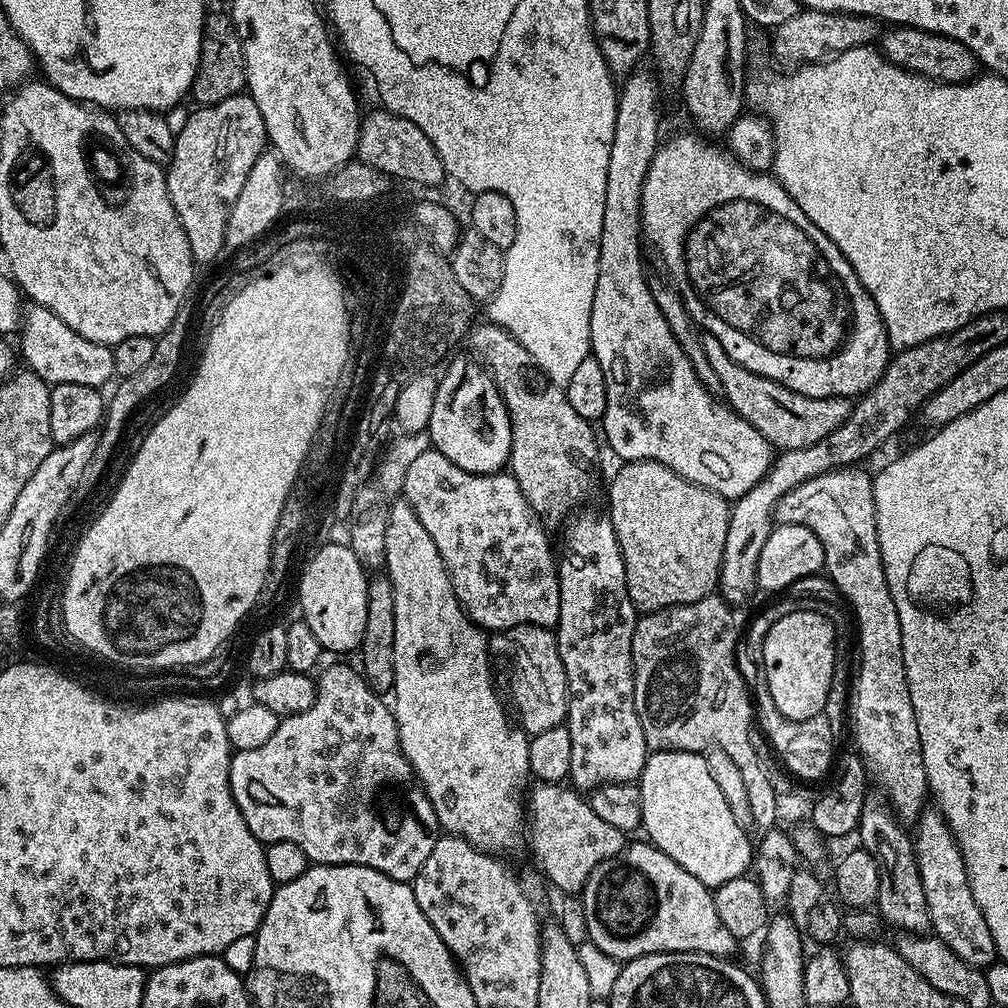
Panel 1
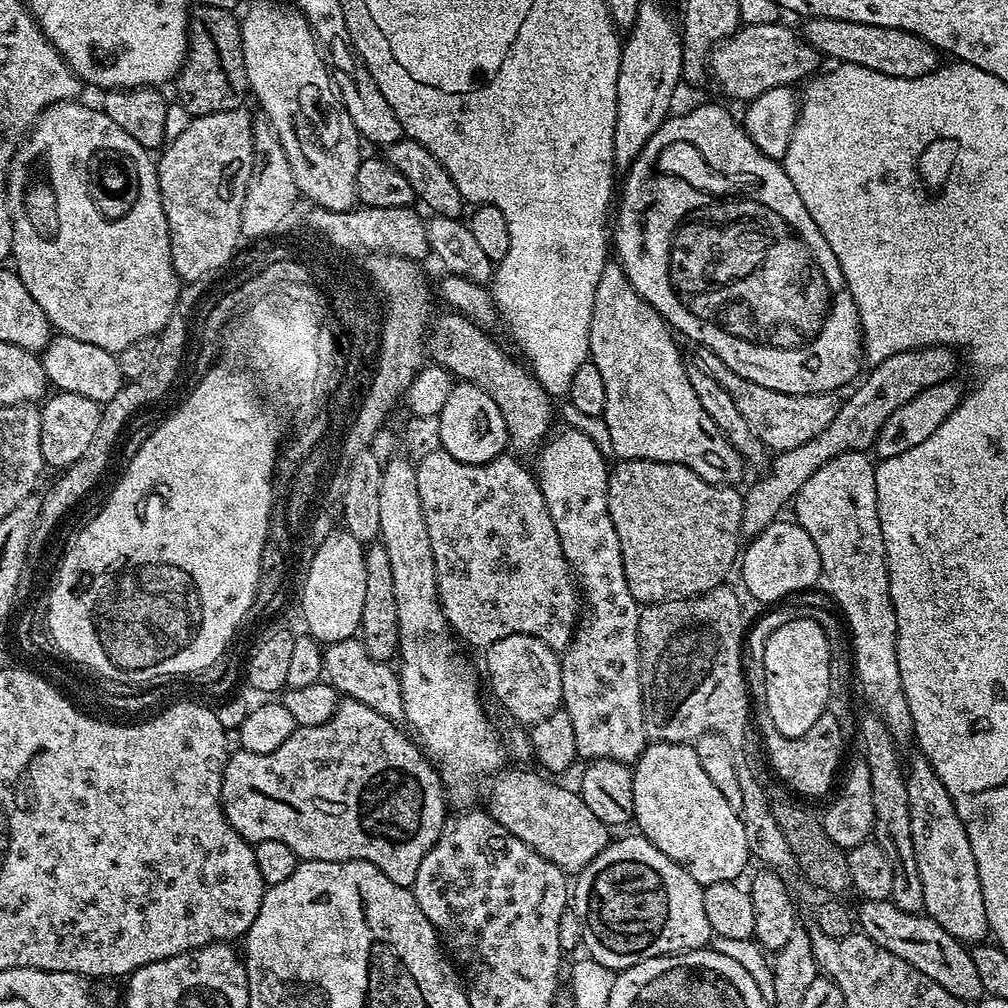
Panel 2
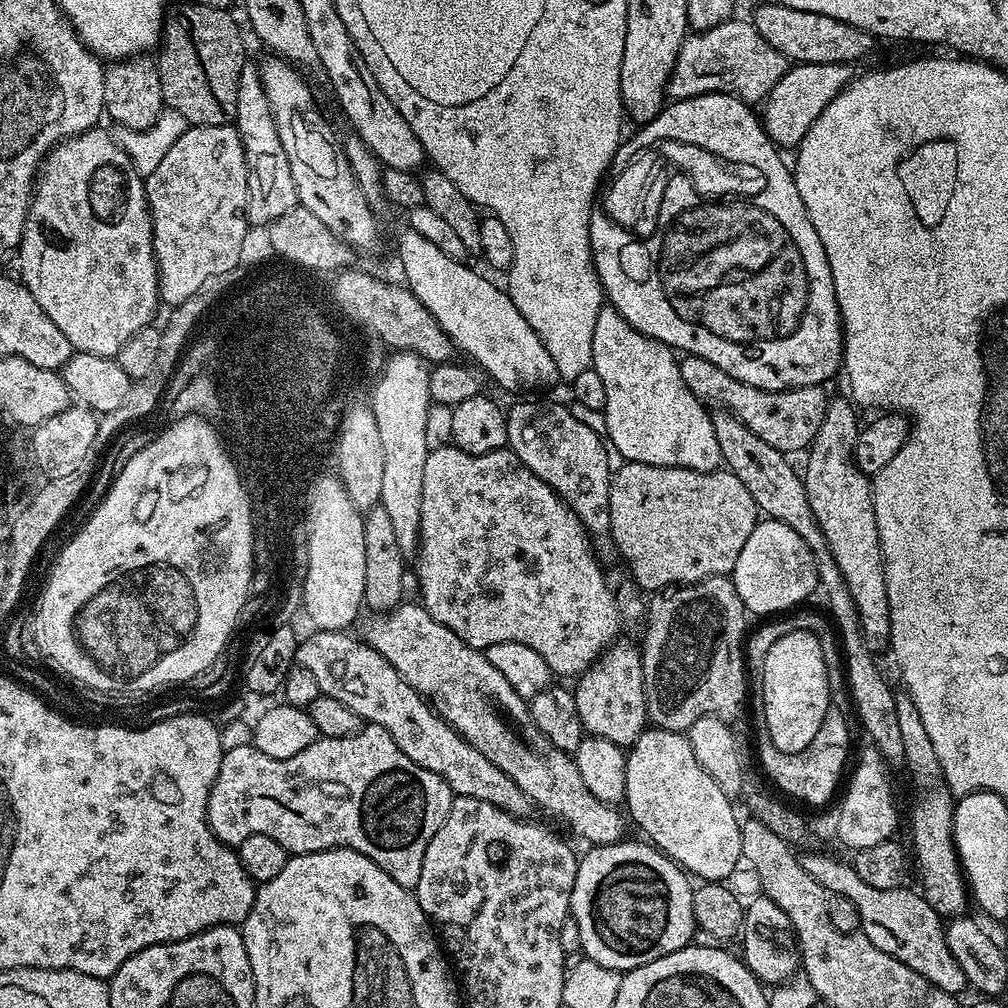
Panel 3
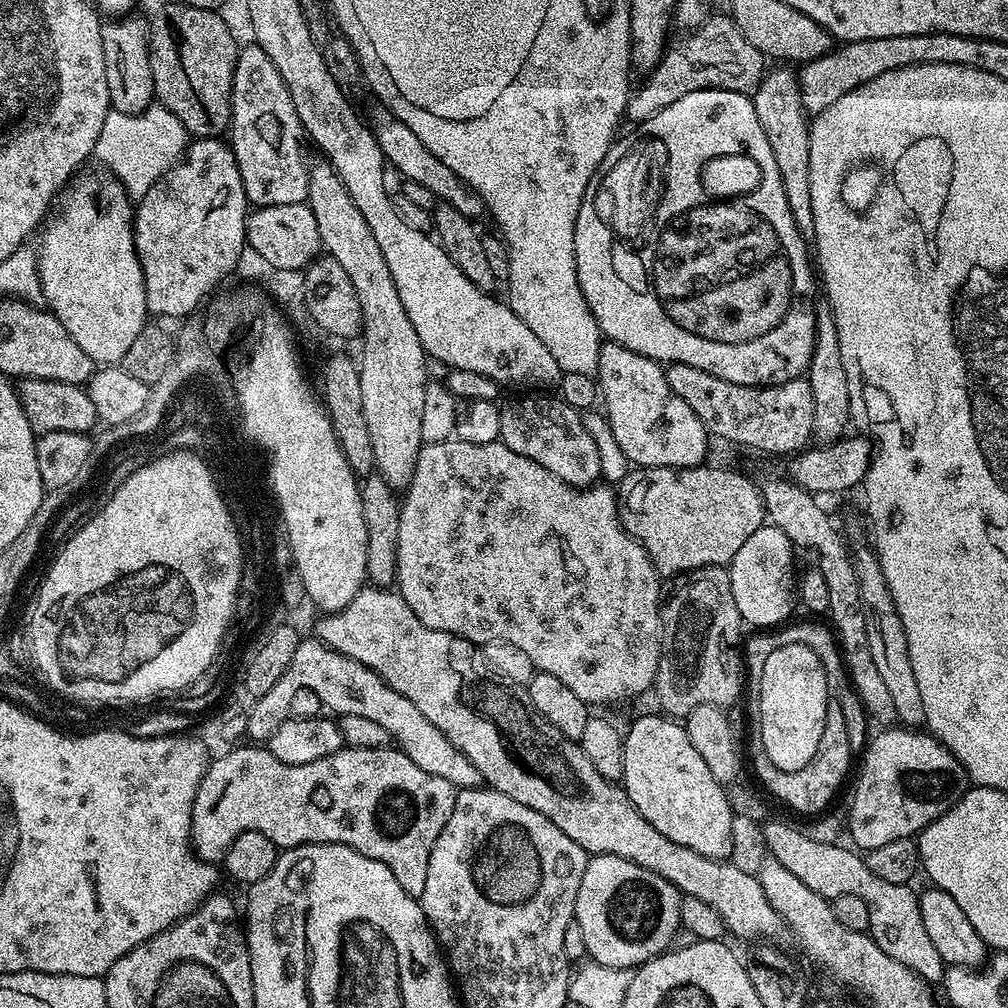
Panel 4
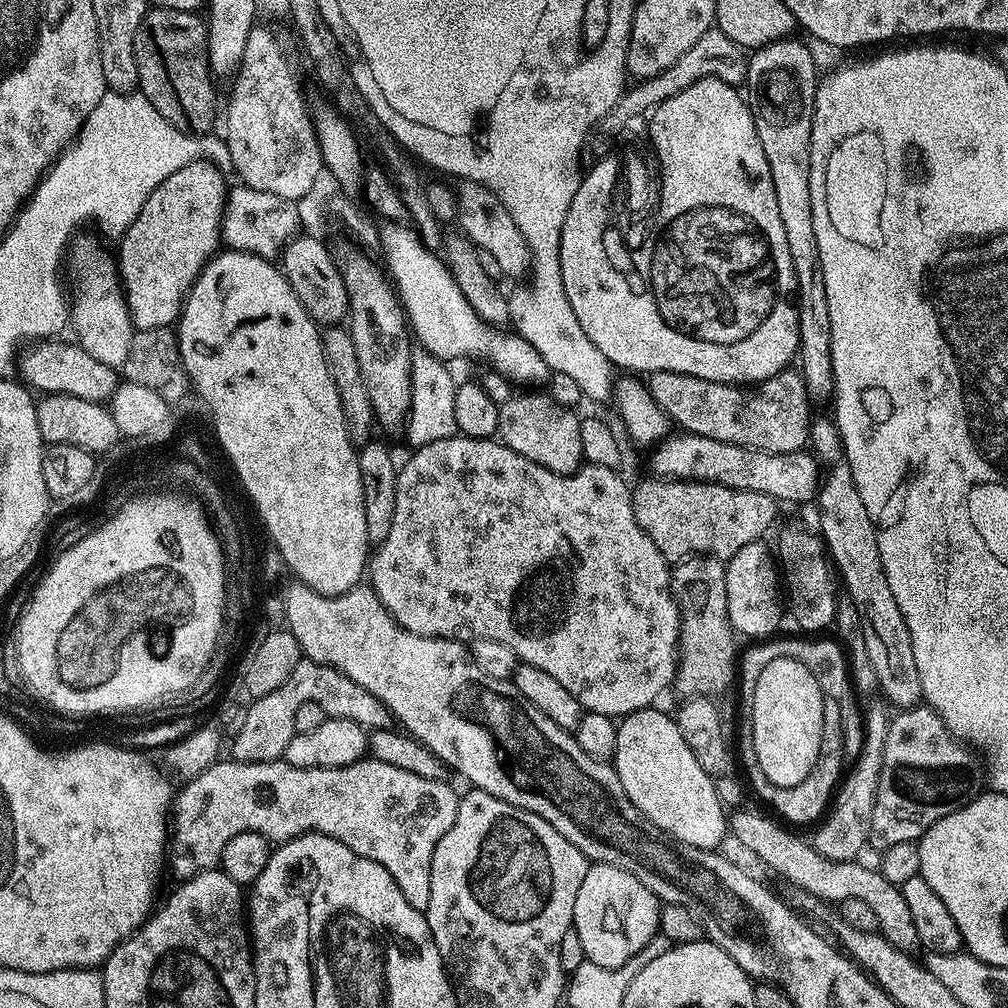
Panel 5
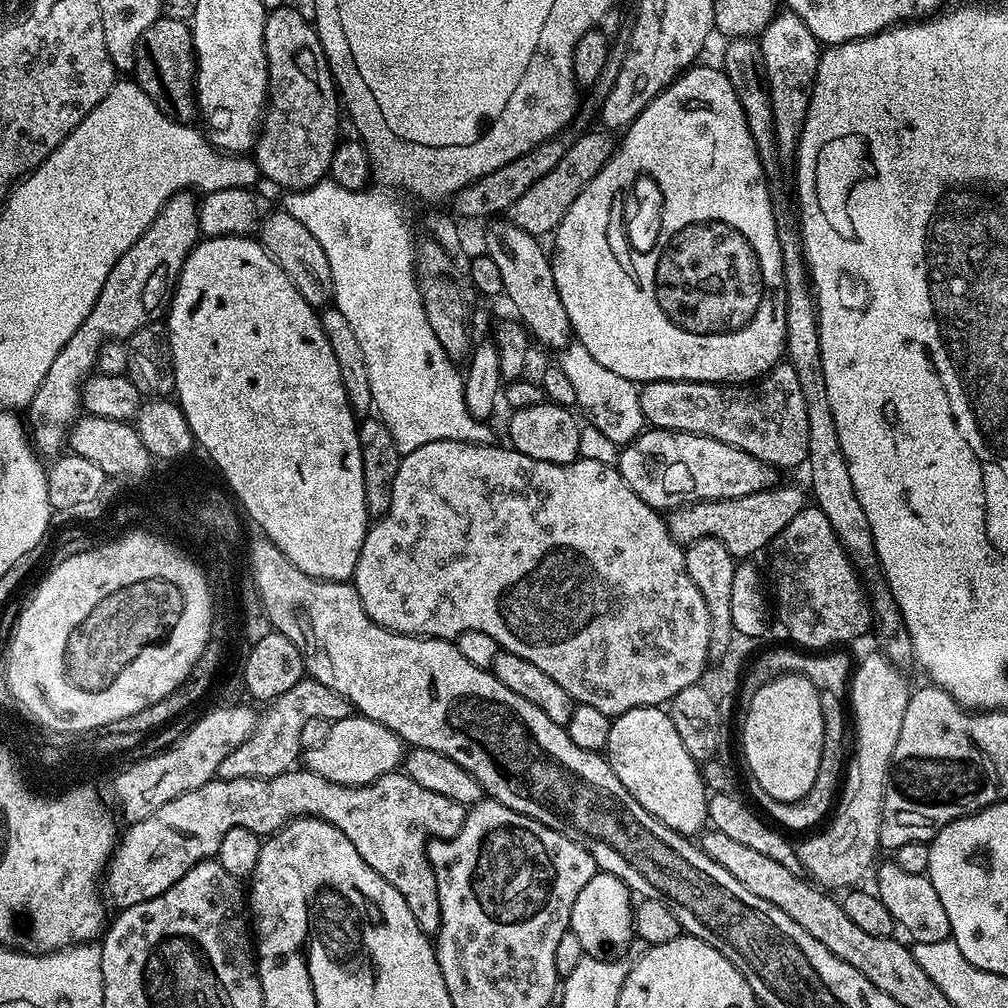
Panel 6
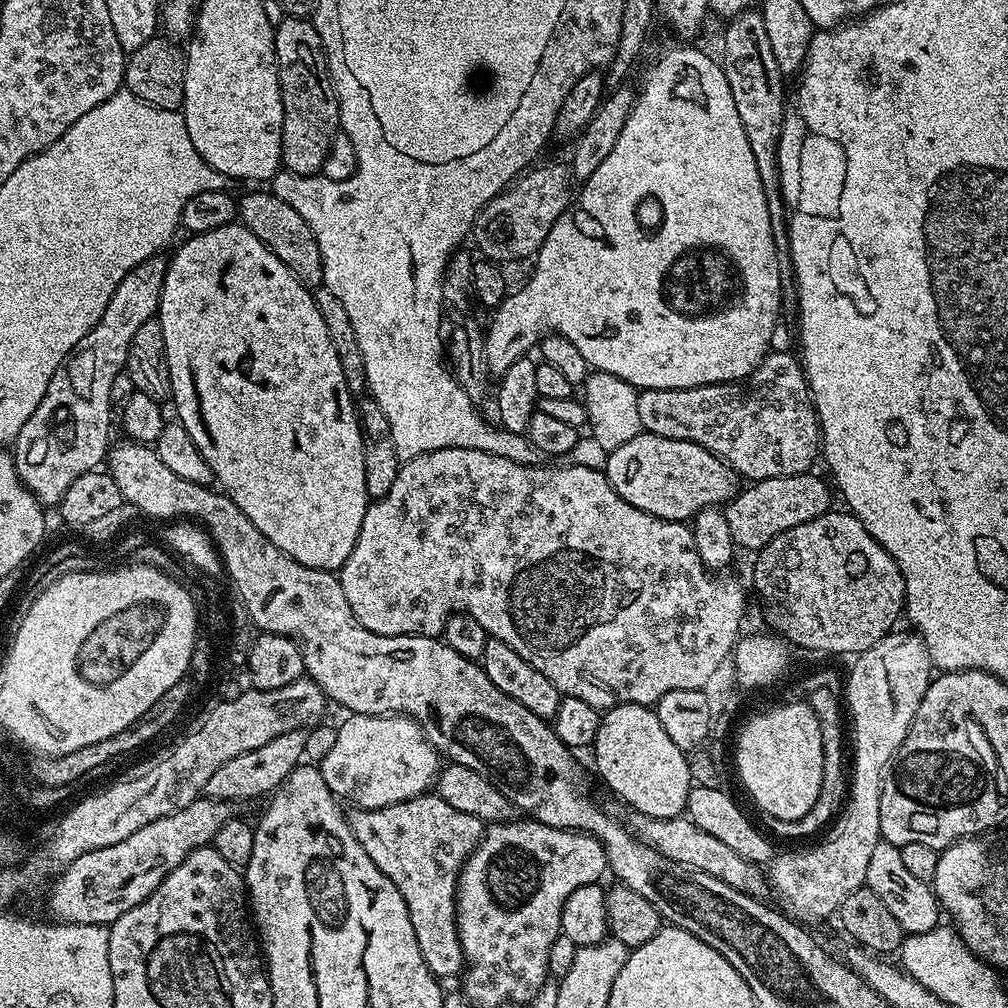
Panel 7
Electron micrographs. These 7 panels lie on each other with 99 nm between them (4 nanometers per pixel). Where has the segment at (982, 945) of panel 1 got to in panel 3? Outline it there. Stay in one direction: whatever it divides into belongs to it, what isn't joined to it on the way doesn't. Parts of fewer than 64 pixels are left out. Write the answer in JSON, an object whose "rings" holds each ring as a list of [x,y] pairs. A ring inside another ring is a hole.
{"rings":[[[907,694],[897,695],[896,709],[898,727],[902,733],[904,764],[912,779],[913,790],[920,792],[912,804],[912,850],[910,846],[915,871],[916,868],[920,871],[919,887],[926,902],[930,902],[940,917],[955,918],[967,909],[964,907],[970,904],[970,893],[952,841],[954,797],[944,777],[942,762],[938,762],[938,754],[934,754],[934,746],[926,735],[926,726],[922,726],[922,717],[918,715],[914,702]]]}

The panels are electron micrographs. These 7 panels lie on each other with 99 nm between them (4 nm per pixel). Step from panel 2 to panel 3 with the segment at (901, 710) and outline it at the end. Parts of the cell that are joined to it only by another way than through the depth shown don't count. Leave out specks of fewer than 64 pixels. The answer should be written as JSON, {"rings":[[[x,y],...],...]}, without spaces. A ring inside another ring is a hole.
{"rings":[[[833,395],[829,399],[826,414],[822,418],[822,426],[818,426],[818,434],[807,449],[808,469],[803,469],[802,479],[806,490],[806,498],[810,502],[810,510],[826,538],[830,554],[834,554],[834,562],[838,566],[838,570],[842,570],[842,578],[850,590],[850,598],[854,598],[854,606],[858,610],[860,629],[864,635],[864,641],[873,649],[879,650],[880,647],[885,647],[888,644],[888,635],[890,634],[890,606],[886,594],[884,555],[880,549],[878,522],[874,518],[872,481],[865,476],[854,459],[856,439],[860,437],[862,427],[861,421],[856,421],[858,408],[847,395],[844,396]]]}

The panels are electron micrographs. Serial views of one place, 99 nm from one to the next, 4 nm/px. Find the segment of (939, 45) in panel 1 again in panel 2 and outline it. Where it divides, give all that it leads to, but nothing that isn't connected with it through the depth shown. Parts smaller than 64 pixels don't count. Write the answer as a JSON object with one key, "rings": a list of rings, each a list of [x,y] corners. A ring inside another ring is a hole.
{"rings":[[[825,16],[809,19],[802,35],[811,48],[821,57],[841,64],[866,66],[866,70],[878,70],[878,74],[890,74],[890,78],[918,78],[941,67],[941,53],[926,38],[910,30],[898,30],[890,26],[870,26],[862,22],[835,20]]]}

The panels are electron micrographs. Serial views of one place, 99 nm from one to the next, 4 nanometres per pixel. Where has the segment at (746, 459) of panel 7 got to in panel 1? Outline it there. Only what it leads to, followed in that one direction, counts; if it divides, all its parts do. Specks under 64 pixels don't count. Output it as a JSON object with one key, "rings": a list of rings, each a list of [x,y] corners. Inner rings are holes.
{"rings":[[[704,332],[702,347],[706,350],[706,359],[710,361],[714,374],[718,374],[720,392],[728,407],[750,422],[750,426],[754,426],[762,438],[772,443],[773,449],[789,452],[802,450],[802,446],[814,446],[814,442],[822,442],[826,434],[834,434],[834,430],[838,430],[838,426],[842,426],[852,412],[853,401],[847,396],[810,398],[770,378],[754,374],[746,370],[746,366],[738,366],[738,362],[734,362],[734,358],[722,350],[722,342],[718,342],[714,334]]]}

